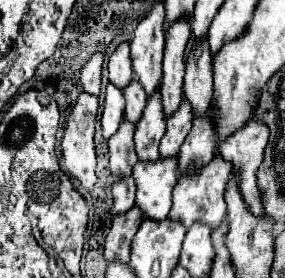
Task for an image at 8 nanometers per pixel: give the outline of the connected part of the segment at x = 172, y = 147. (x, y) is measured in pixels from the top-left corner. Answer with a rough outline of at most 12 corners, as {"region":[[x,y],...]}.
{"region":[[190,105],[166,121],[160,141],[162,159],[178,155],[192,127]]}

